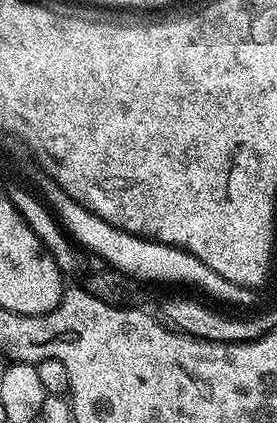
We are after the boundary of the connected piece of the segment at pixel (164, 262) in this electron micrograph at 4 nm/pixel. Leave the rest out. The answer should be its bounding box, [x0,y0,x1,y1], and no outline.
[39,177,253,306]

